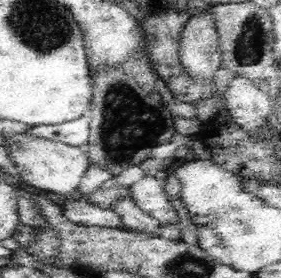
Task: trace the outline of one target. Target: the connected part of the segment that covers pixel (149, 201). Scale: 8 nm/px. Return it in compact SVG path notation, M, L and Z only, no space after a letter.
M146 175L130 188L134 204L148 217L164 225L178 225L177 211L167 198L162 182L154 176Z

